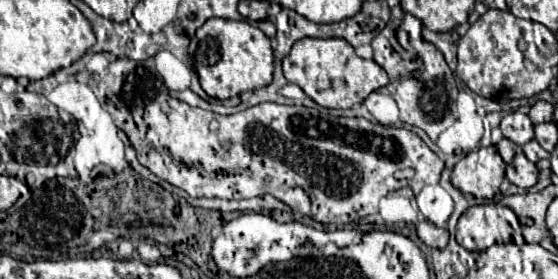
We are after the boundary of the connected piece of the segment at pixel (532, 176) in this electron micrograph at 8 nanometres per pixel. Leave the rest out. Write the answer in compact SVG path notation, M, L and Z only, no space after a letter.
M520 150L520 152L516 154L516 158L512 160L512 164L508 164L508 168L506 168L506 178L508 178L514 186L528 190L528 188L532 188L532 186L536 184L536 180L538 180L536 164L532 164L532 162L524 156L524 152Z

